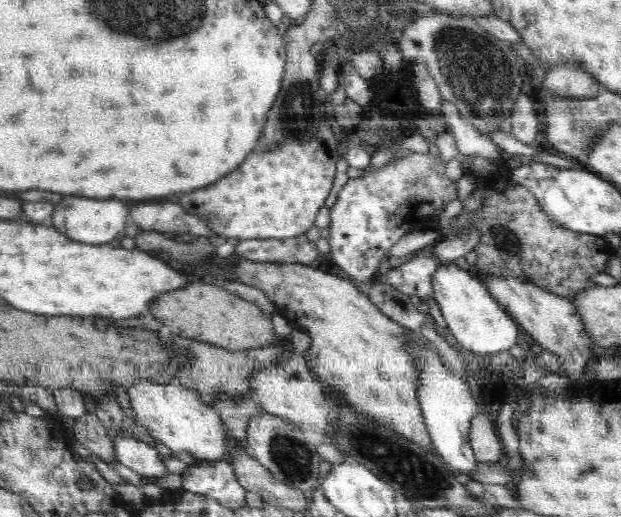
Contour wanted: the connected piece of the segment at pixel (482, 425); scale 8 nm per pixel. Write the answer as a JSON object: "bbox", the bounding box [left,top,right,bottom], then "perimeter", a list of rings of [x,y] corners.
{"bbox":[469,410,505,464],"perimeter":[[[482,410],[471,420],[469,441],[475,458],[480,463],[502,464],[504,462],[505,455],[502,441],[496,434],[494,424]]]}

